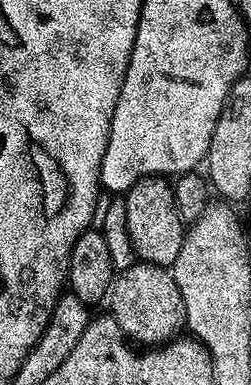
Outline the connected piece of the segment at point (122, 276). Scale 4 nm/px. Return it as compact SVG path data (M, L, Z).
M136 261L118 273L111 284L107 305L128 341L147 348L160 346L174 339L185 324L185 307L178 284L170 269L145 261Z

